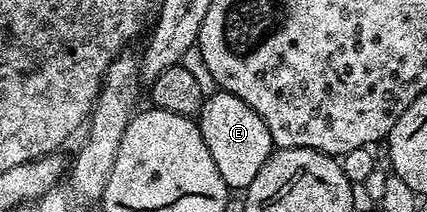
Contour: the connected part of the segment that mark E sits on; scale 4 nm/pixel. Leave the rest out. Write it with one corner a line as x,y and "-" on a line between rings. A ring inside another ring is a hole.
219,89
204,102
198,124
213,157
213,165
217,165
217,173
221,173
225,185
228,189
246,189
253,177
261,173
261,165
265,165
273,150
271,134
263,118
249,105
245,105
241,97

